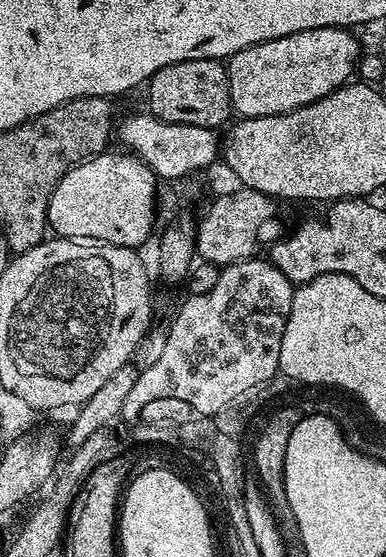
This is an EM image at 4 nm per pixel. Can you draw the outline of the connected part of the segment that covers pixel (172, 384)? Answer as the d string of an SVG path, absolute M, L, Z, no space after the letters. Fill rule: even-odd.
M258 256L248 257L232 265L220 268L217 283L204 293L192 293L187 302L175 313L171 330L155 357L155 362L140 372L137 383L125 399L122 420L138 422L139 413L147 404L154 404L160 398L182 398L183 402L195 405L196 409L217 409L235 394L246 388L257 388L266 384L279 373L281 359L281 339L289 311L293 303L295 289L293 282L272 265L270 260Z

